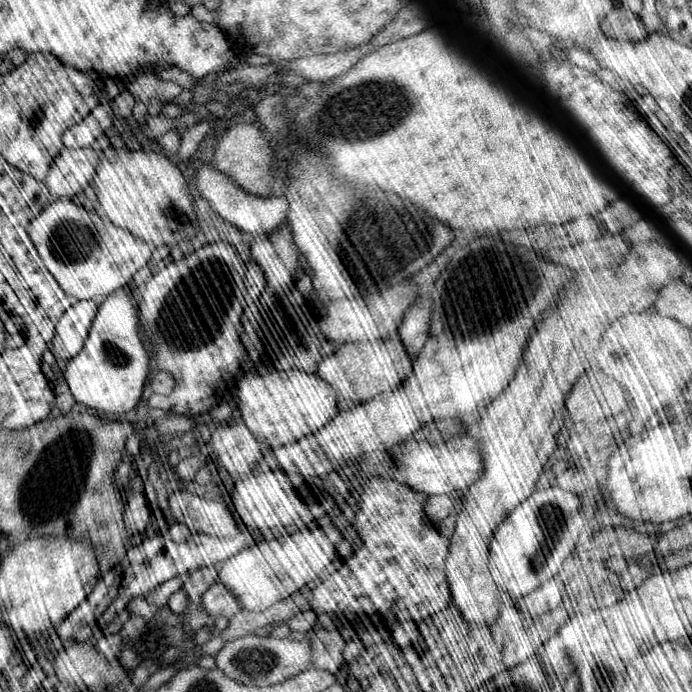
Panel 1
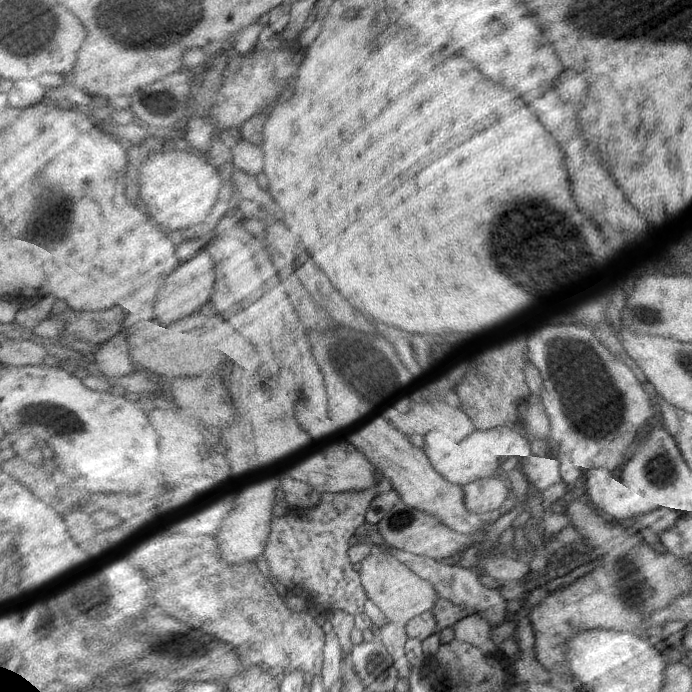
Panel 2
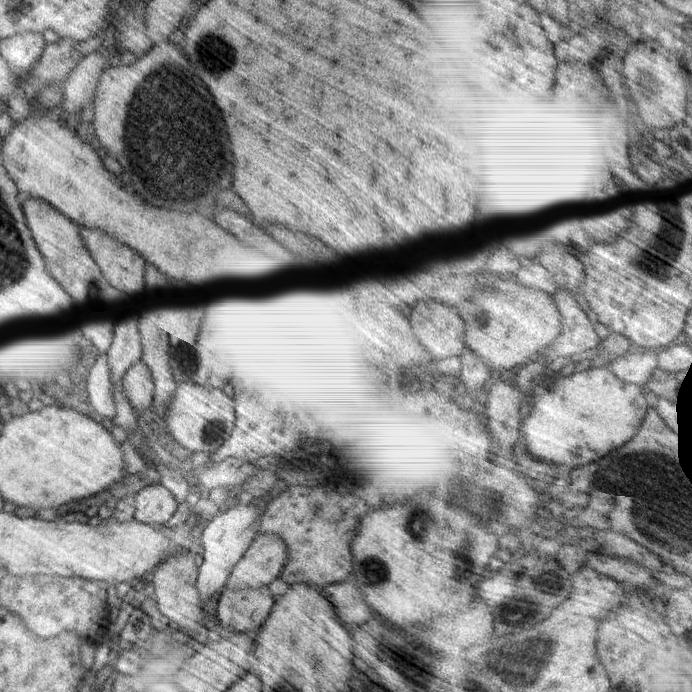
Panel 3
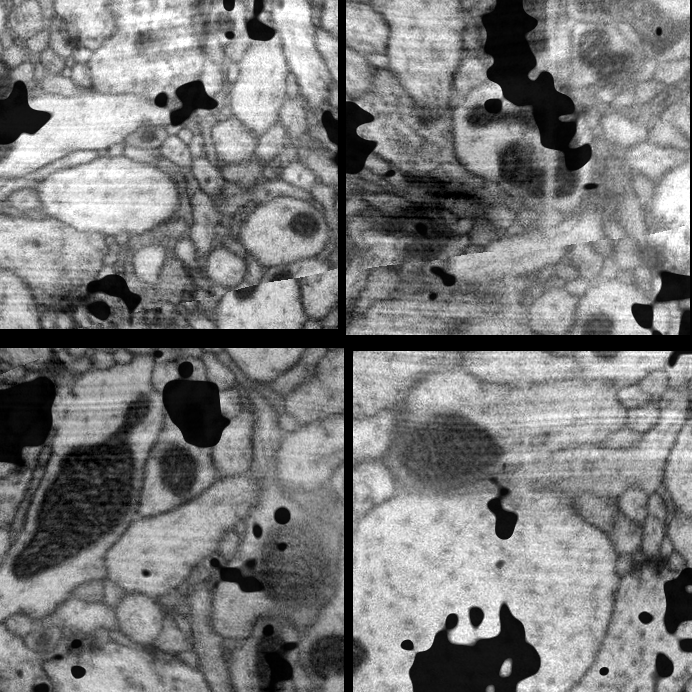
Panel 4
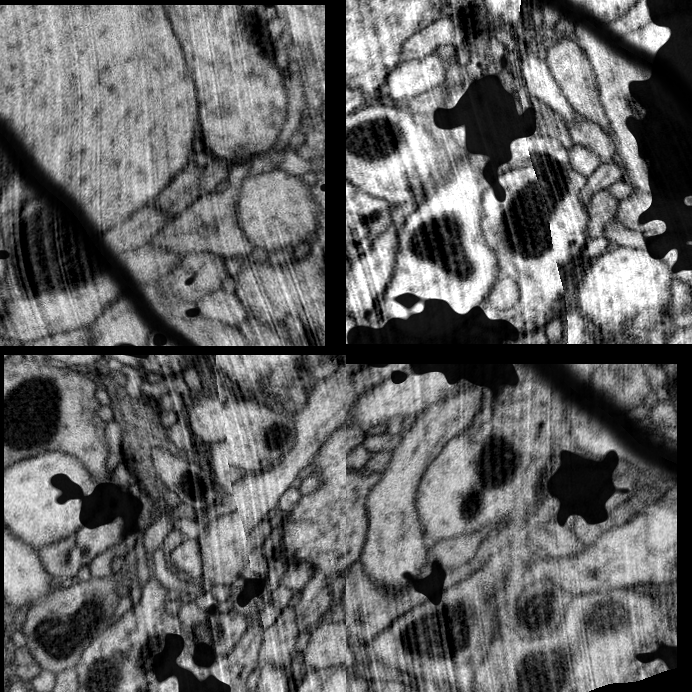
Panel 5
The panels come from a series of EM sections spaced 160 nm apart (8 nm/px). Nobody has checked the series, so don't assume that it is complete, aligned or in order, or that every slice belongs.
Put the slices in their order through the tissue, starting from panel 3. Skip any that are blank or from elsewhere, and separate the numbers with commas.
3, 4, 5, 1, 2

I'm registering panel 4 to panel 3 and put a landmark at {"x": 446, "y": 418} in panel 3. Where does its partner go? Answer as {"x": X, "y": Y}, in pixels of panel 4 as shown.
{"x": 599, "y": 225}

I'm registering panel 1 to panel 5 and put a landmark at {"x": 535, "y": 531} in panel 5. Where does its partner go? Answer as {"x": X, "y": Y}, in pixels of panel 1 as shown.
{"x": 601, "y": 590}

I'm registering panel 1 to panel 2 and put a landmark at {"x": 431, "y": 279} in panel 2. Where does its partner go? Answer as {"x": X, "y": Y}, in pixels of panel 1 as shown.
{"x": 434, "y": 168}

